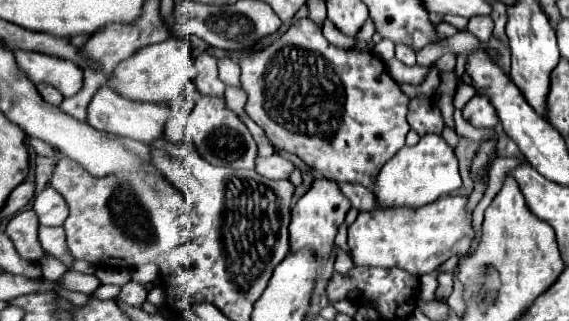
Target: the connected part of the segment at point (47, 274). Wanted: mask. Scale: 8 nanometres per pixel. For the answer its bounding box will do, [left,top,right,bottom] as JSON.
[41,254,67,282]

